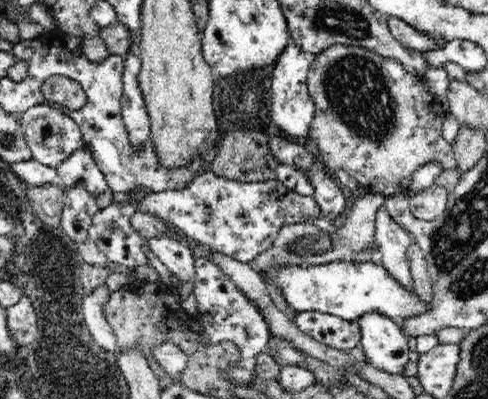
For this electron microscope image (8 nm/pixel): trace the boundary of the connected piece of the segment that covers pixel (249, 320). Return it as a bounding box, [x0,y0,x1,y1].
[193,258,270,382]

